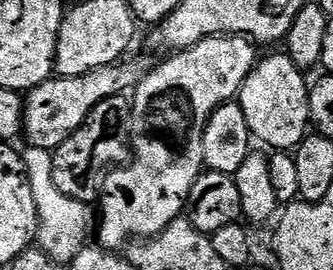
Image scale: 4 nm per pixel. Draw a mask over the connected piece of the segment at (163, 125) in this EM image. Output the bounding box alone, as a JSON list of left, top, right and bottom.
[98,36,257,250]

